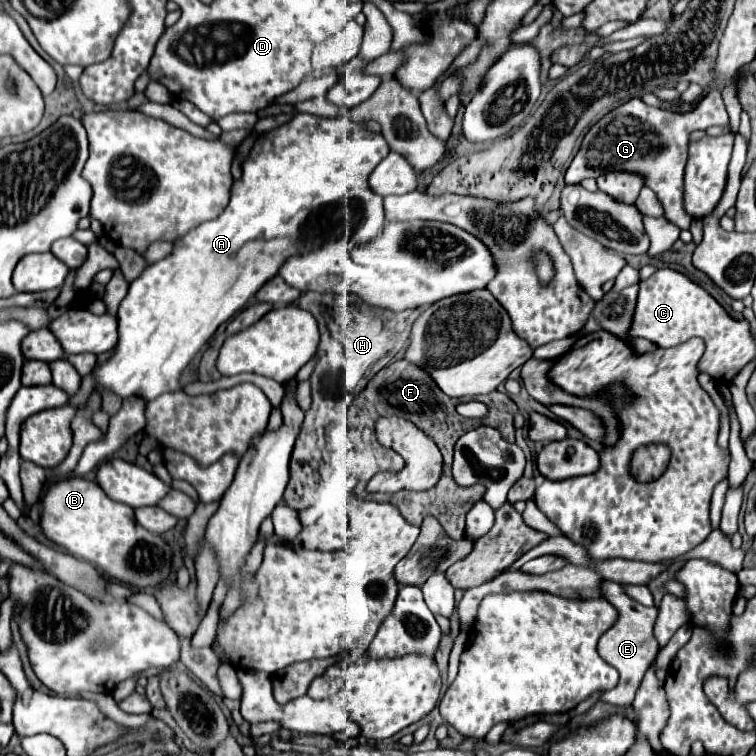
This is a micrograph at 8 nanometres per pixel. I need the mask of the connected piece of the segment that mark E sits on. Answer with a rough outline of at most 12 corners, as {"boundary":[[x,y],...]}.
{"boundary":[[600,582],[620,612],[598,642],[620,670],[600,702],[630,706],[658,654],[656,606],[630,600],[616,582]]}

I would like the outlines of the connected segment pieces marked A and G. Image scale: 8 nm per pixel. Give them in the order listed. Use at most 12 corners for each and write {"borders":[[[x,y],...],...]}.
{"borders":[[[348,116],[258,138],[130,282],[92,392],[150,402],[290,256],[386,220]],[[720,90],[688,114],[640,98],[586,132],[566,184],[636,170],[682,202],[688,134],[730,128]]]}

